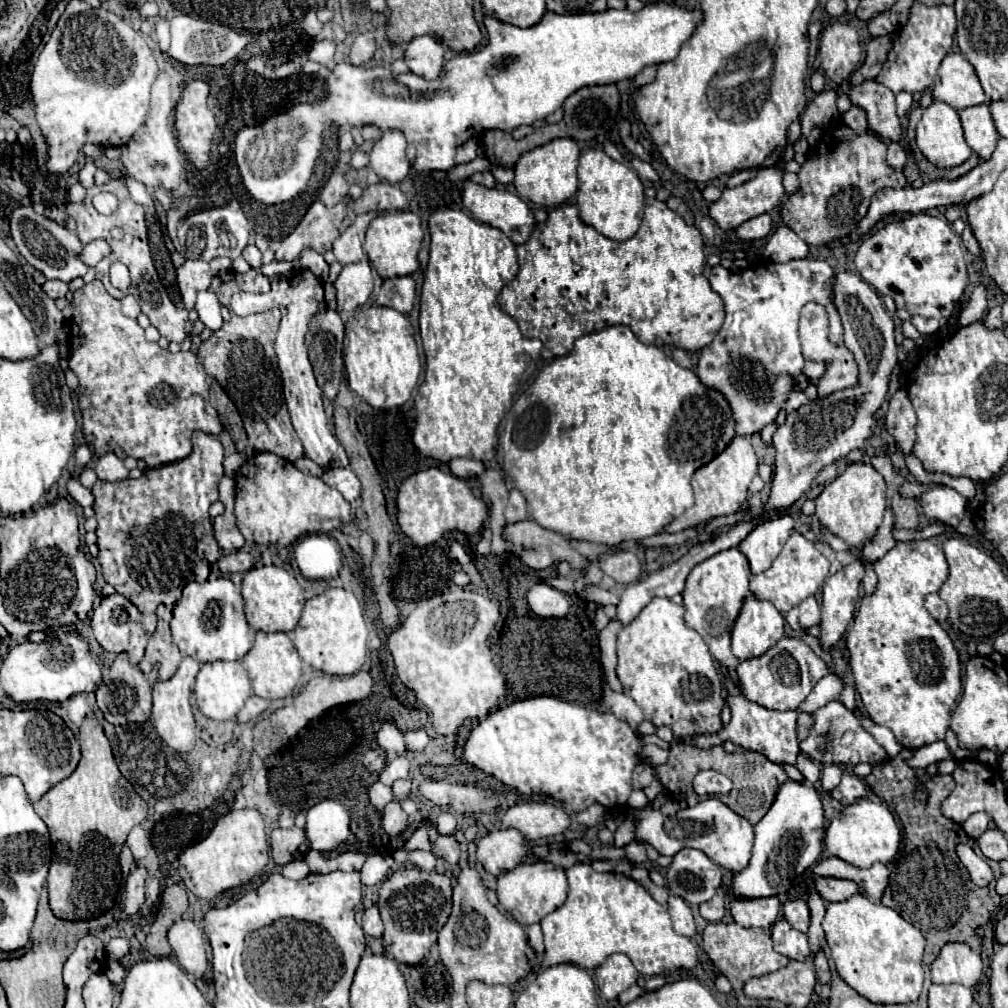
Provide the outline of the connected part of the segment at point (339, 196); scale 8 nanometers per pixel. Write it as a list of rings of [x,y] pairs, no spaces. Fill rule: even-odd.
[[[333,172],[333,176],[329,178],[329,182],[327,182],[327,186],[323,188],[323,192],[321,192],[321,200],[323,200],[323,204],[327,206],[327,208],[333,208],[337,202],[341,202],[345,196],[347,196],[347,180],[345,180],[345,176],[343,174],[339,174],[339,172]]]

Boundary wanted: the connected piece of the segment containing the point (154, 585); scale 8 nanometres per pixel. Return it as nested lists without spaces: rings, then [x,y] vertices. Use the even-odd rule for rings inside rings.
[[[201,430],[193,432],[193,452],[171,464],[145,470],[141,478],[125,478],[121,482],[97,480],[91,488],[95,496],[97,516],[97,546],[99,564],[107,584],[129,598],[143,614],[147,632],[155,632],[155,608],[167,600],[171,588],[185,586],[191,580],[205,582],[209,568],[219,560],[221,550],[213,538],[209,506],[217,500],[217,486],[223,478],[223,446],[221,442]],[[135,526],[133,536],[129,530]],[[187,550],[197,552],[195,574],[187,558]]]

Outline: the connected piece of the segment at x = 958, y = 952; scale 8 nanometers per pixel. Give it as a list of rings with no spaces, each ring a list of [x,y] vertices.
[[[949,942],[941,948],[931,964],[931,980],[935,984],[965,984],[975,986],[981,978],[981,956],[967,944]]]

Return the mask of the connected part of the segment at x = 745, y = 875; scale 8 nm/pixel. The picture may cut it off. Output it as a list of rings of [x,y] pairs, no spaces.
[[[787,780],[779,786],[769,812],[755,824],[755,846],[749,866],[733,878],[733,896],[775,896],[787,892],[793,878],[819,862],[825,836],[825,816],[821,796],[813,784]]]

